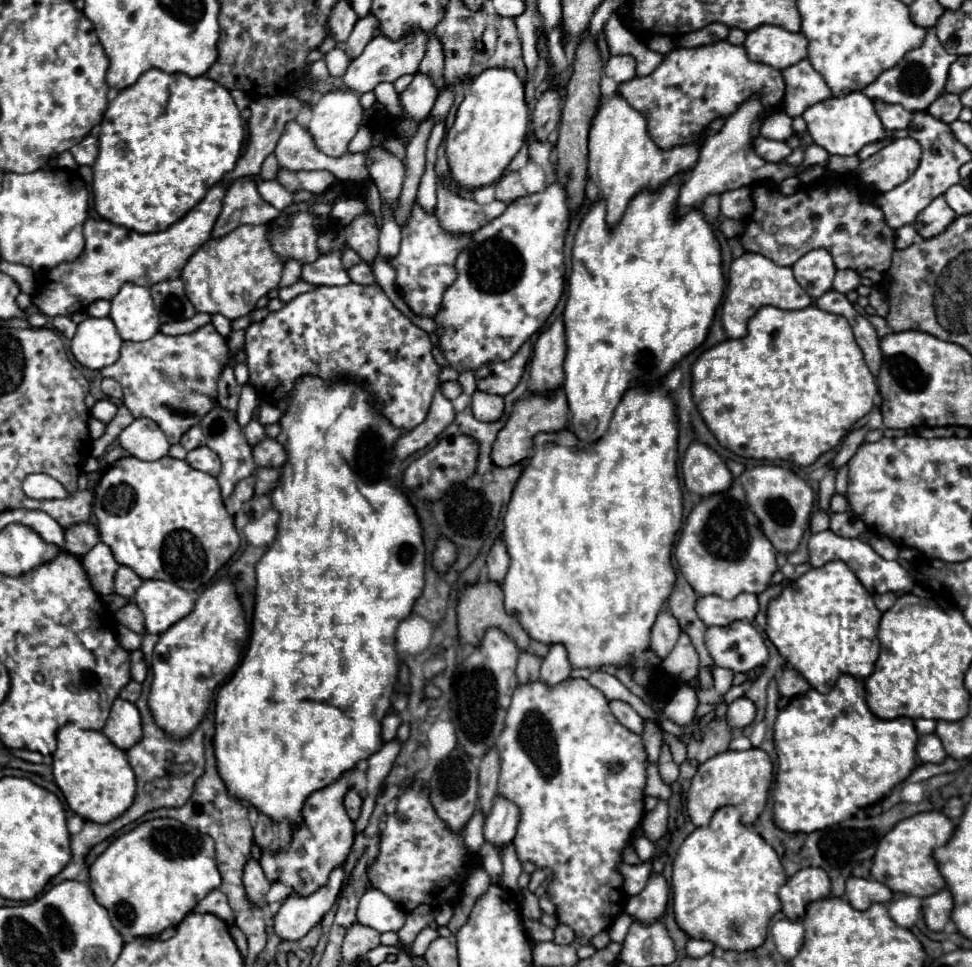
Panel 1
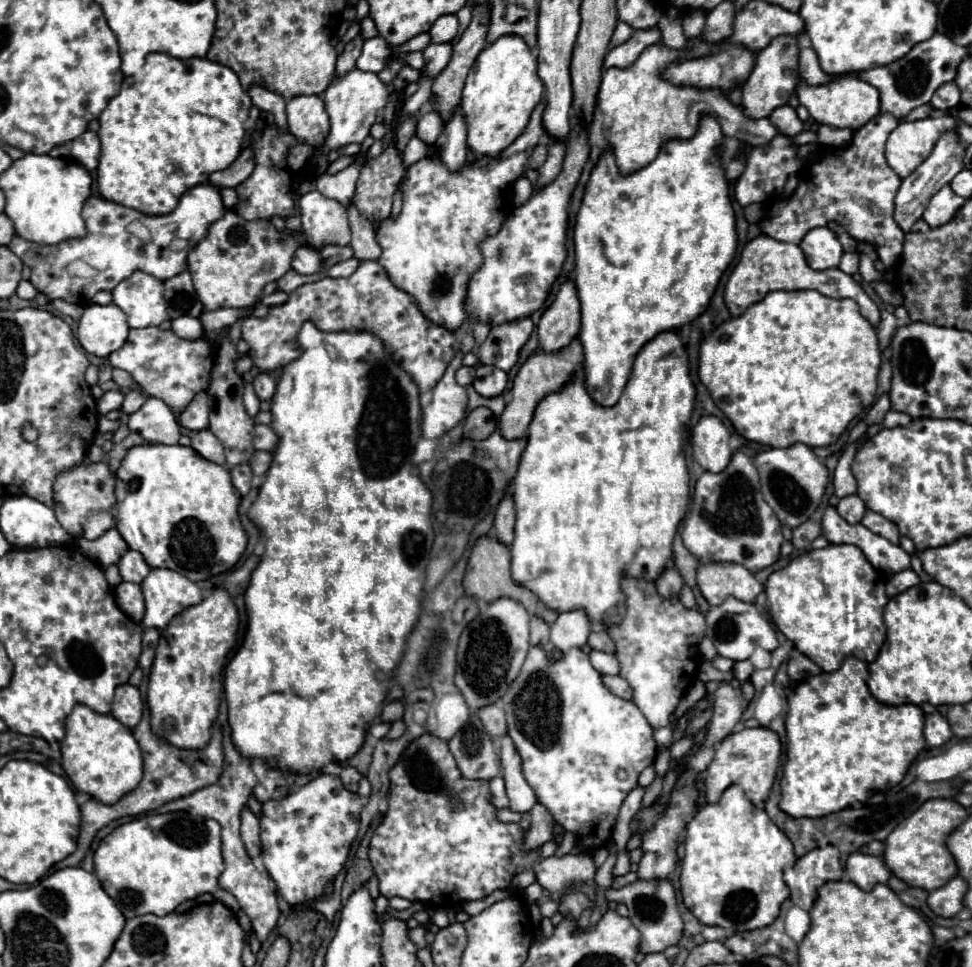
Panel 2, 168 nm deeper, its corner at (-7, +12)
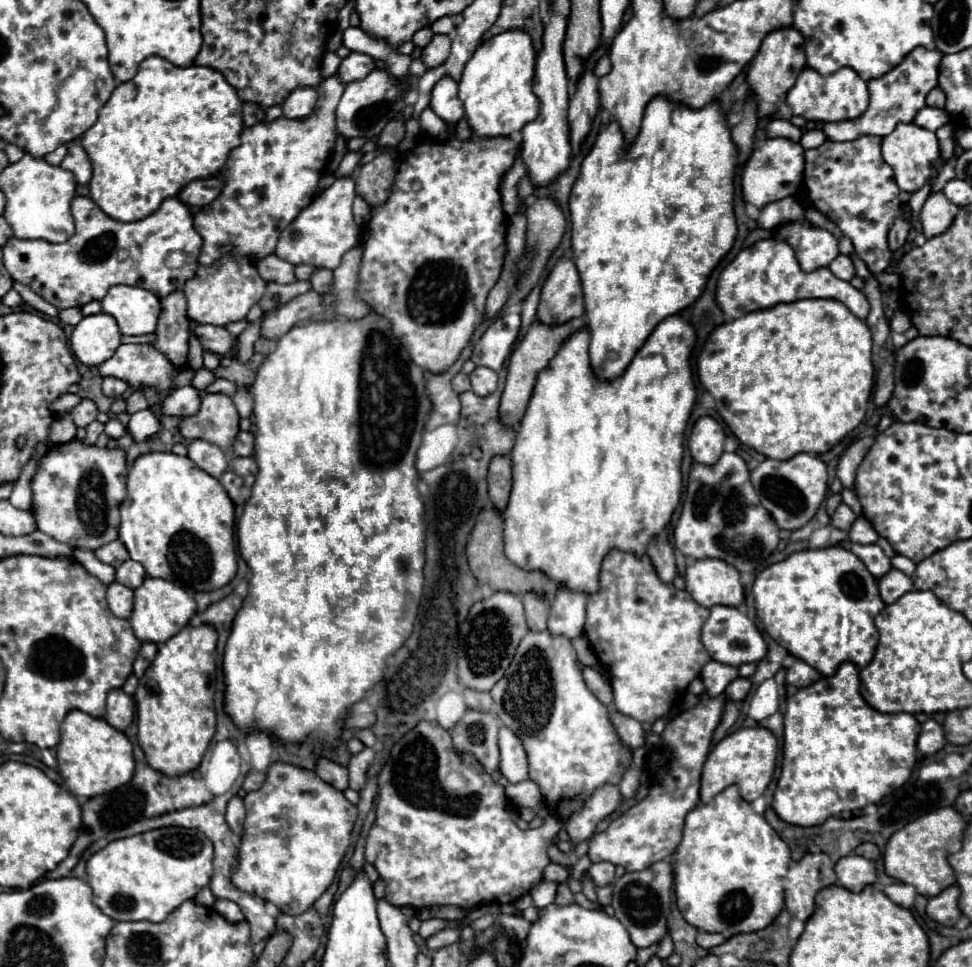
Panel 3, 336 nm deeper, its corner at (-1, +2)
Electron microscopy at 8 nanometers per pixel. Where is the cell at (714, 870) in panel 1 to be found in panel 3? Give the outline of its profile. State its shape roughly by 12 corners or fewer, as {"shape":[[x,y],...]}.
{"shape":[[728,786],[688,812],[674,890],[726,938],[784,908],[790,848]]}

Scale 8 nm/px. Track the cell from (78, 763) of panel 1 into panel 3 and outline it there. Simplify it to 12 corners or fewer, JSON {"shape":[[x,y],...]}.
{"shape":[[82,710],[56,746],[66,788],[92,798],[134,772],[124,732]]}

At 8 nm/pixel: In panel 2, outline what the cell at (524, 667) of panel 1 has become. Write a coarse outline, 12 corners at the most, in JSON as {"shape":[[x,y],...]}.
{"shape":[[530,618],[530,644],[546,646],[550,626]]}

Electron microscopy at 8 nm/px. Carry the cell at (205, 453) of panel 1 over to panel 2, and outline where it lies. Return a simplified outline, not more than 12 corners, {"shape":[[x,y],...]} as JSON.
{"shape":[[210,430],[192,436],[192,448],[224,466],[224,446]]}

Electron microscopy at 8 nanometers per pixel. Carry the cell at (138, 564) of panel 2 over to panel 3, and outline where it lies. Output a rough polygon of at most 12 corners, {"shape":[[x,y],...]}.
{"shape":[[136,560],[116,568],[116,582],[138,588],[146,570]]}

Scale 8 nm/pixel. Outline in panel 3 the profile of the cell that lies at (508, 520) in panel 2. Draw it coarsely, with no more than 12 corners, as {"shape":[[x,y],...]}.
{"shape":[[510,456],[488,466],[490,502],[504,510],[512,490]]}

